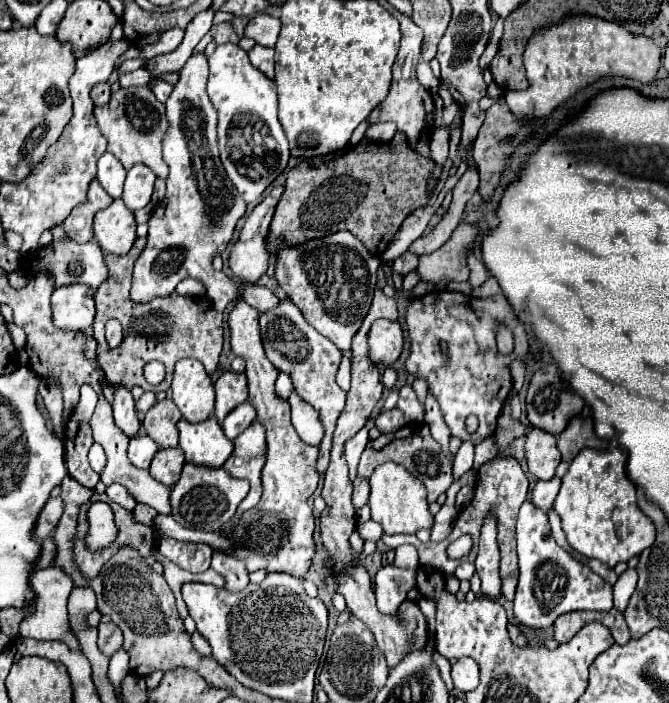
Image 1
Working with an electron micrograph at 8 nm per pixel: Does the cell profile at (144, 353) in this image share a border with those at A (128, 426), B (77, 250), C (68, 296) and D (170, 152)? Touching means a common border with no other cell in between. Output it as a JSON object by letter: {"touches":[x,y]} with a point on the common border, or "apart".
{"A":{"touches":[122,386]},"B":{"touches":[107,271]},"C":{"touches":[95,308]},"D":{"touches":[132,279]}}

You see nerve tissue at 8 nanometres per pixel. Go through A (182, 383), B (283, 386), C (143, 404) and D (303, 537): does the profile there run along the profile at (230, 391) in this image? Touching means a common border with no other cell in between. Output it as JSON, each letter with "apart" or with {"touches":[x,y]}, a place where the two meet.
{"A":{"touches":[214,399]},"B":"apart","C":"apart","D":{"touches":[247,386]}}

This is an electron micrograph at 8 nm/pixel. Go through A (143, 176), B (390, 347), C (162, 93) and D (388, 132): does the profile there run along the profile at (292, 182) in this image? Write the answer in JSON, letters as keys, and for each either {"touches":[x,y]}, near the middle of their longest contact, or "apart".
{"A":"apart","B":"apart","C":"apart","D":{"touches":[382,142]}}

